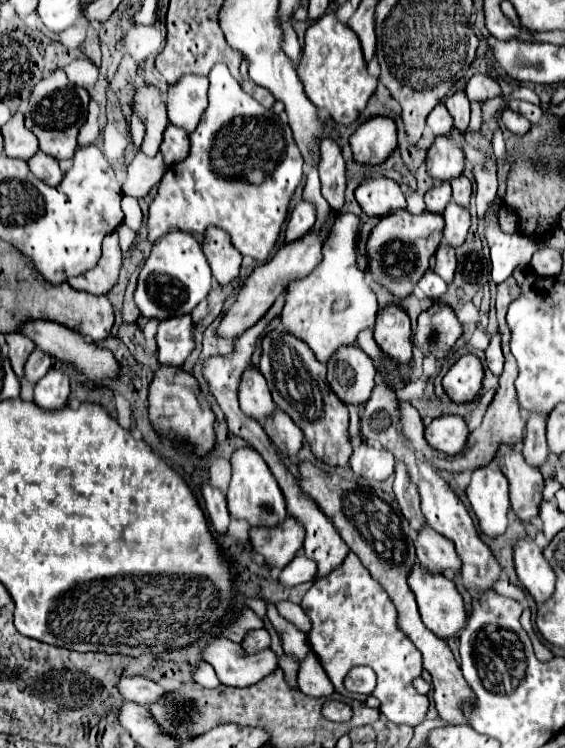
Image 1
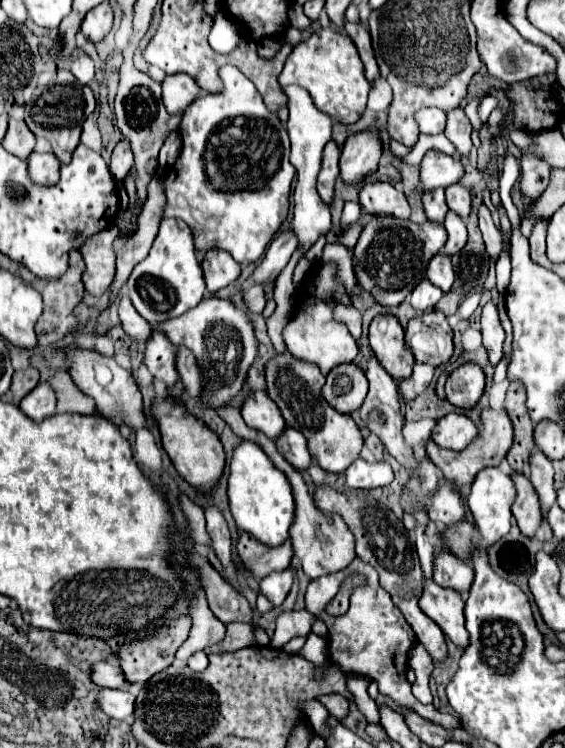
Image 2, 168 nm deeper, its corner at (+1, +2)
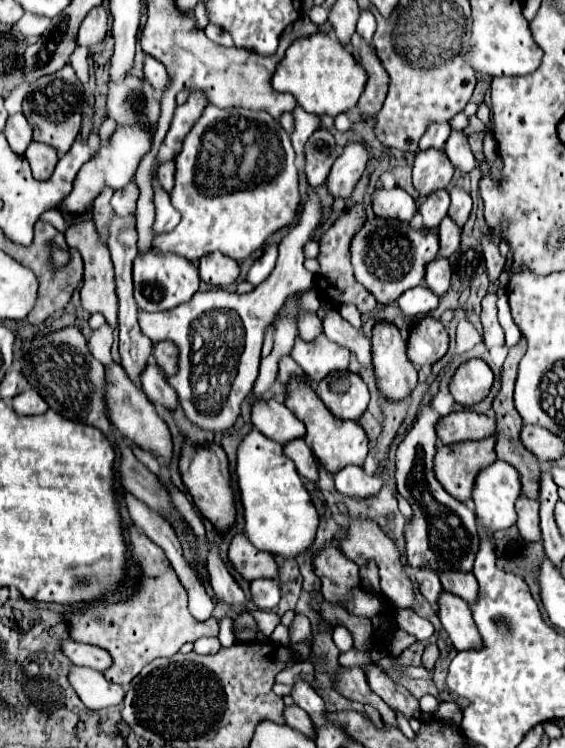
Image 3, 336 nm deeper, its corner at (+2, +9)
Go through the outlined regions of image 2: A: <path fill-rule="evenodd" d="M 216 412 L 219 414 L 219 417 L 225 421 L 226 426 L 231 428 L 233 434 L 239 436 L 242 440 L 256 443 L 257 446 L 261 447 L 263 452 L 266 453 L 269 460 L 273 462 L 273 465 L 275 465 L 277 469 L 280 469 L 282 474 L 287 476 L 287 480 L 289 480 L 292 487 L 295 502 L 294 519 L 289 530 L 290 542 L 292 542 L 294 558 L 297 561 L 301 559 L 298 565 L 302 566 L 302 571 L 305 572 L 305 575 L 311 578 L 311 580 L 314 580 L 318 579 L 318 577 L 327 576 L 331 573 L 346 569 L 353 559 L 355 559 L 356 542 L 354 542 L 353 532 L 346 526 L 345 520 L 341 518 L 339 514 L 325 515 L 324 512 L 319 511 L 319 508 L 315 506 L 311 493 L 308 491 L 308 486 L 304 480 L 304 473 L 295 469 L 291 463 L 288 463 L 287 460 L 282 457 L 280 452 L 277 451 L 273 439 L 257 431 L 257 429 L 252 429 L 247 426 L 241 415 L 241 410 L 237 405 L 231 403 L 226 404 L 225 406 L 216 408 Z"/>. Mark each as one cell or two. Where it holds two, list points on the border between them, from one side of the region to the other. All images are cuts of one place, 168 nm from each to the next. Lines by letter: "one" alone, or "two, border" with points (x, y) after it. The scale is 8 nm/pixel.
A: one

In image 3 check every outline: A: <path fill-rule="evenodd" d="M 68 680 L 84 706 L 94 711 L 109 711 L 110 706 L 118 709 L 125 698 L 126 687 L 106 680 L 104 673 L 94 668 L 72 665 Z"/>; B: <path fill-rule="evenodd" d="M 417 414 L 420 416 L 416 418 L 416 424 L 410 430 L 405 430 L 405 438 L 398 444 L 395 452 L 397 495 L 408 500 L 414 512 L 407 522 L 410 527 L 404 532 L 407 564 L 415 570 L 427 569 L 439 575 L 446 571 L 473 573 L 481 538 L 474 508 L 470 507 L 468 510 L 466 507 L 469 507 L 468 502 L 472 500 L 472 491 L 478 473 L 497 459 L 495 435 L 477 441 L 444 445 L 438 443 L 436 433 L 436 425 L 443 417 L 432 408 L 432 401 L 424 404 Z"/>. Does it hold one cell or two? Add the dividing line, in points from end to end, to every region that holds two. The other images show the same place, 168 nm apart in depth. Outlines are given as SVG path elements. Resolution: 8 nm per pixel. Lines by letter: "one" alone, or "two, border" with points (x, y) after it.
A: one
B: two, border (438, 443), (432, 460), (435, 479), (455, 499), (467, 504)

